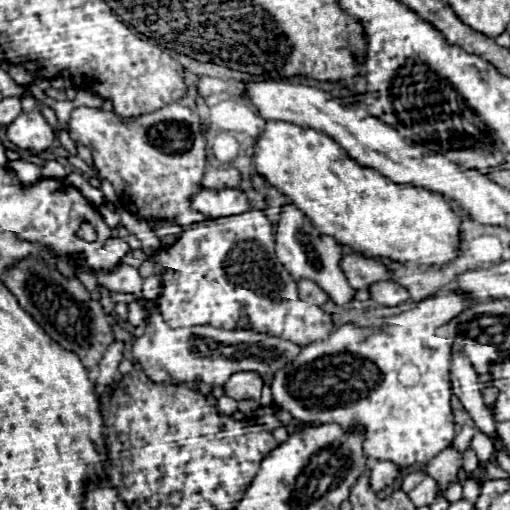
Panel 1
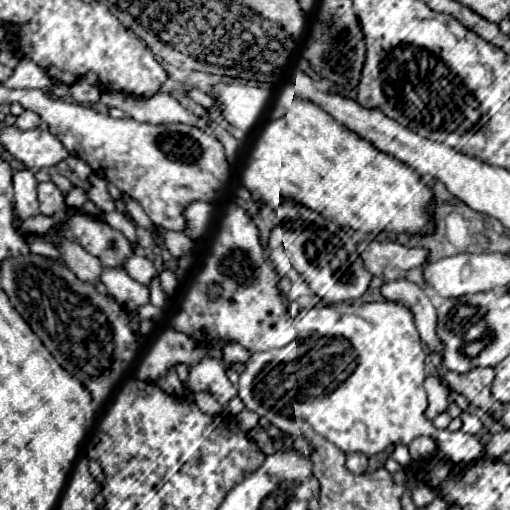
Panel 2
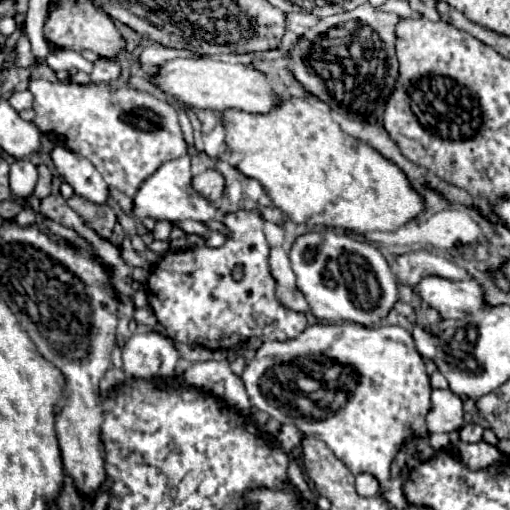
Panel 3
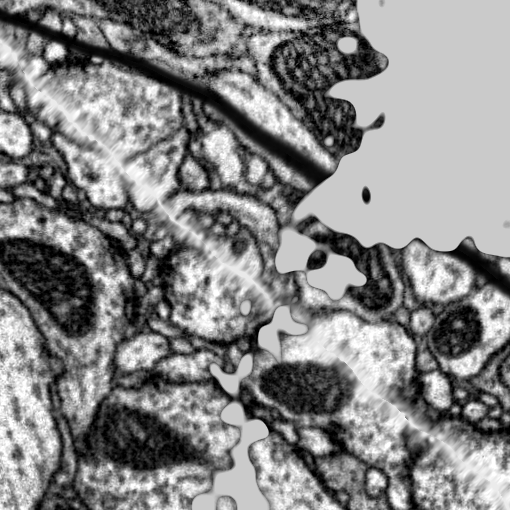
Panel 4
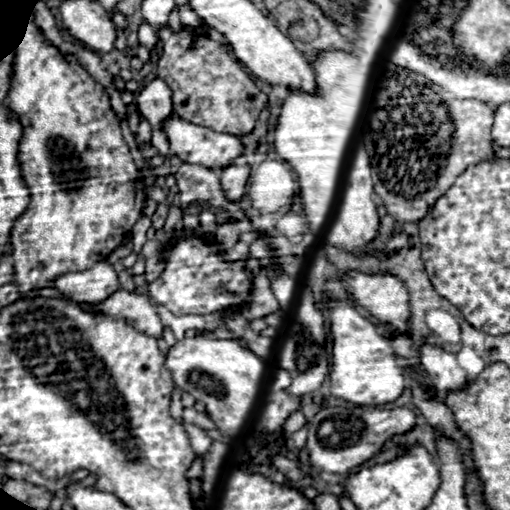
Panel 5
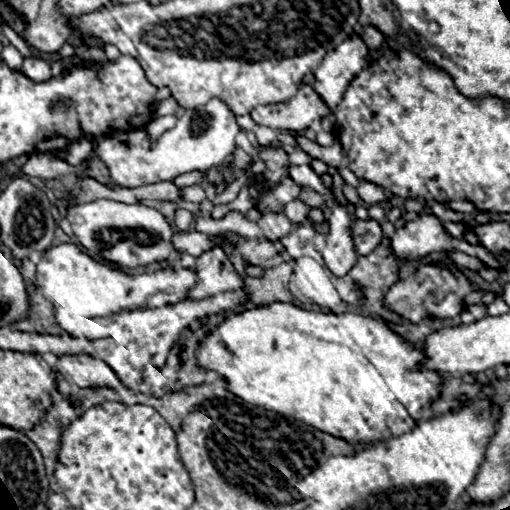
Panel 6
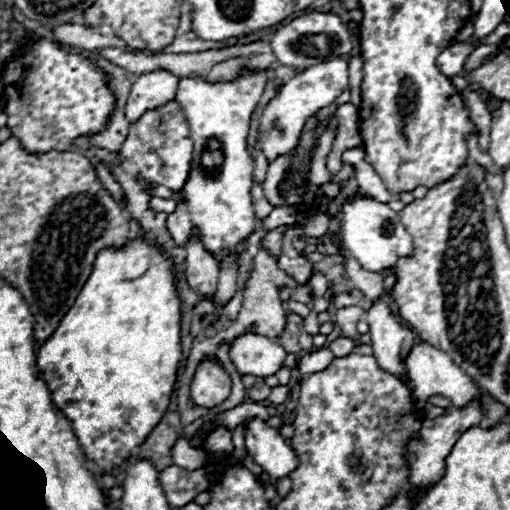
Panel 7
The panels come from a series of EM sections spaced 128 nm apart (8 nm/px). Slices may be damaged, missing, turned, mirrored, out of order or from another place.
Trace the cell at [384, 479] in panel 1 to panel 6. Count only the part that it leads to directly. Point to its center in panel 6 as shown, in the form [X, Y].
[38, 70]

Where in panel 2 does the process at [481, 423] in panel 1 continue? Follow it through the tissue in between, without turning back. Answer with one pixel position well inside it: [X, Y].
[411, 296]

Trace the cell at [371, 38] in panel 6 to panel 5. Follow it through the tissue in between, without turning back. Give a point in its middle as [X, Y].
[7, 295]

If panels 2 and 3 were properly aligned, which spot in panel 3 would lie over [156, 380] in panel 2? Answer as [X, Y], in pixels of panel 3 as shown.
[174, 379]

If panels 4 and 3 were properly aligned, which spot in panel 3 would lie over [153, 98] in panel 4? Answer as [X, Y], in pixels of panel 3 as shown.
[152, 119]

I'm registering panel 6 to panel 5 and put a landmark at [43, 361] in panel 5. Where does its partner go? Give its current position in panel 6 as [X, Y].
[283, 8]

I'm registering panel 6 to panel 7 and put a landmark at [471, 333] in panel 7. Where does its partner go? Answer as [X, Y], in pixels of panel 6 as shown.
[310, 25]

